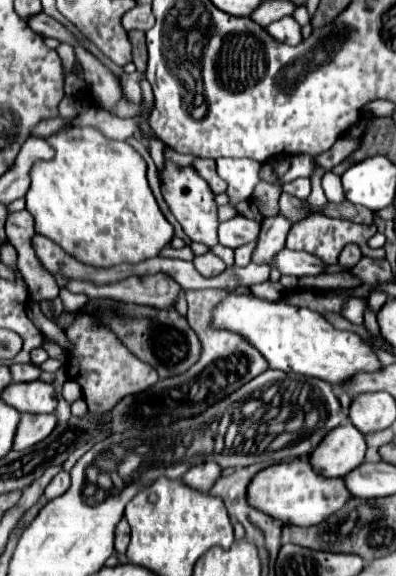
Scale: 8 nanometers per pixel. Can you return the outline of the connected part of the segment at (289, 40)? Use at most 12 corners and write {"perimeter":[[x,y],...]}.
{"perimeter":[[293,17],[267,27],[269,35],[287,45],[301,43],[301,27]]}

